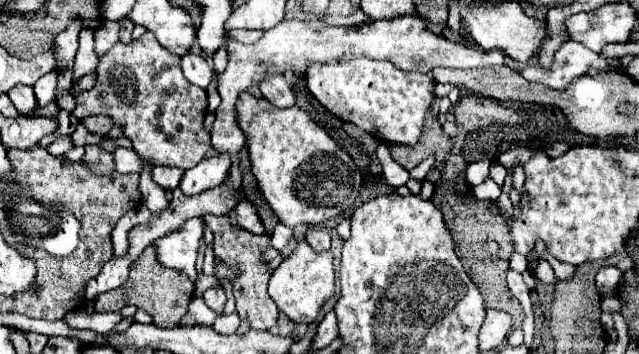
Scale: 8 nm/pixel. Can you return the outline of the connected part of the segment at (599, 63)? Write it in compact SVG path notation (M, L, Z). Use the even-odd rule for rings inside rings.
M566 42L560 46L560 50L554 56L554 64L550 70L544 70L540 66L526 66L520 74L528 82L538 82L544 86L550 86L554 90L566 88L574 78L584 76L588 66L596 68L598 72L618 72L622 70L622 64L618 58L606 58L596 52L590 52L582 44Z

